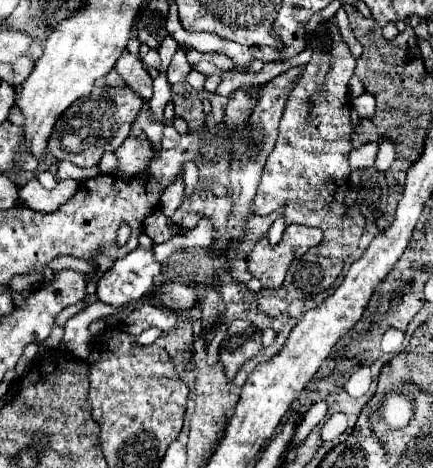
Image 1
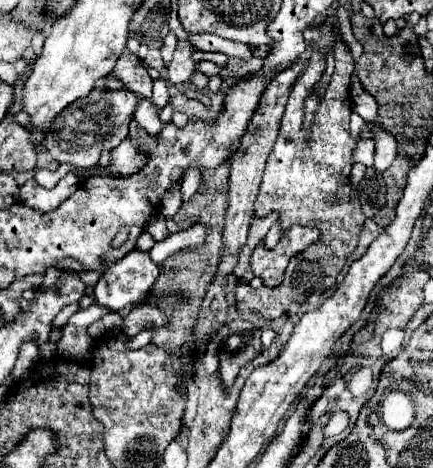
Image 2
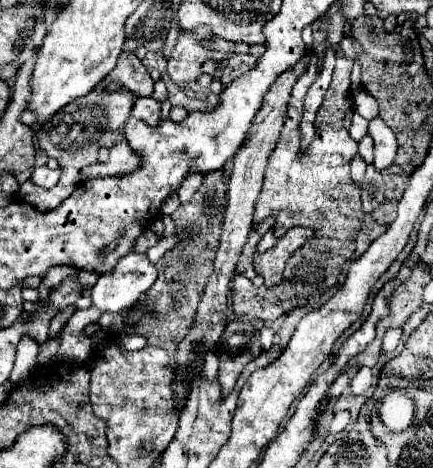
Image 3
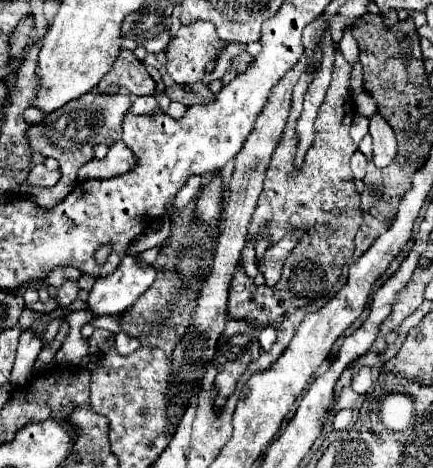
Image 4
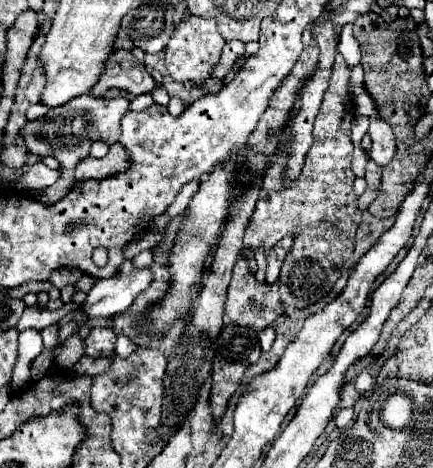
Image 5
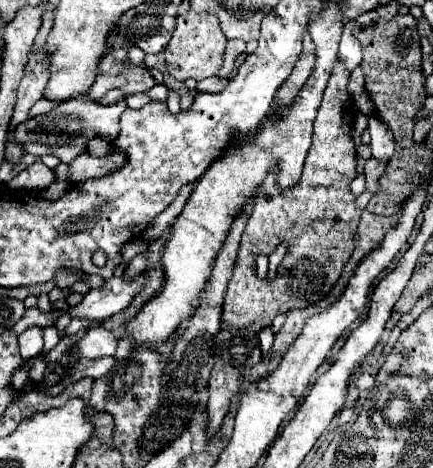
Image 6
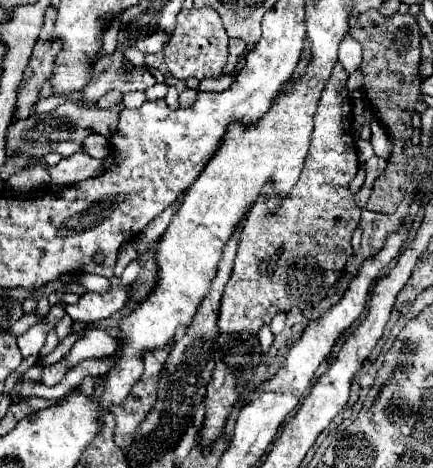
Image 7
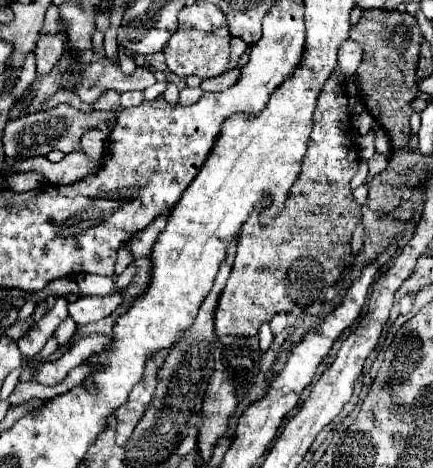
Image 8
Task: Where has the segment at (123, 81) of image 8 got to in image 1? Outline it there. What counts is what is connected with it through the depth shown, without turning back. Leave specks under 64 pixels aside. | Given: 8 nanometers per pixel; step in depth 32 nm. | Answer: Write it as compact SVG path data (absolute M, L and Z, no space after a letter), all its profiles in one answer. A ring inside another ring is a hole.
M124 52L124 56L120 56L120 60L116 62L114 70L122 76L126 86L130 90L134 90L140 98L144 98L144 100L152 98L152 78L138 56Z

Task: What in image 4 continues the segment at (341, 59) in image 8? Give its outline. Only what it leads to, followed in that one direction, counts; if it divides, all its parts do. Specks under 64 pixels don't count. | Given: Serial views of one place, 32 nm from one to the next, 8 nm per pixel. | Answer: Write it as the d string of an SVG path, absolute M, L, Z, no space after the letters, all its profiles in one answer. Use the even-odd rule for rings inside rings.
M348 26L342 34L342 40L338 42L338 50L342 52L342 56L350 62L350 64L356 64L358 58L360 58L360 48L358 48L358 42L354 40L352 36L352 28Z

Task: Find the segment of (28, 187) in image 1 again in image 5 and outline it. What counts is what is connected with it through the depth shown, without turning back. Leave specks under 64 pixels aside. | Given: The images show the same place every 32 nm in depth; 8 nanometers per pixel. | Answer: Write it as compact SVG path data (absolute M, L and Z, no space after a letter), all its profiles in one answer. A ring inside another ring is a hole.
M82 94L78 98L72 98L64 106L52 108L52 118L42 116L38 120L28 120L26 126L20 130L22 140L26 142L26 148L30 154L38 156L54 156L58 158L62 166L60 178L50 187L42 190L32 190L34 198L44 200L46 204L58 202L66 192L74 186L74 166L80 158L90 154L90 144L96 140L102 140L106 144L114 144L120 138L120 118L128 110L128 96L118 96L114 100L94 98L90 94Z

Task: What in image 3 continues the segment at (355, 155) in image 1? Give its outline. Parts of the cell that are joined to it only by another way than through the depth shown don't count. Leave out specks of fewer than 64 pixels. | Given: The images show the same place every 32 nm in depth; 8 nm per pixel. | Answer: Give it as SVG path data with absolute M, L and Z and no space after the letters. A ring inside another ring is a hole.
M364 136L362 140L360 140L360 144L358 144L358 154L370 164L370 162L373 162L374 158L374 142L373 139L370 138L370 136Z

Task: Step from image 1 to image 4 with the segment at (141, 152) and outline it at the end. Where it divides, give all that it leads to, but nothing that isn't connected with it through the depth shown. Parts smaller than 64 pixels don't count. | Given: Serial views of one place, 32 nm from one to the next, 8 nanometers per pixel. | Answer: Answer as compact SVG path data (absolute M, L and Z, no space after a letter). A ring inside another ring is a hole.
M116 142L114 146L110 146L110 152L106 158L102 160L92 158L90 162L82 164L78 170L78 180L82 182L88 178L110 178L120 172L128 172L132 164L134 164L132 152L128 152L128 148L122 142Z

